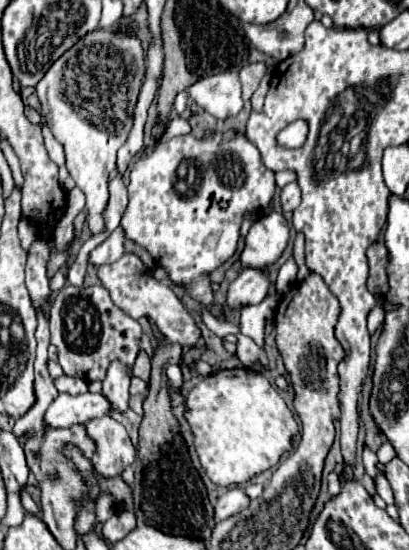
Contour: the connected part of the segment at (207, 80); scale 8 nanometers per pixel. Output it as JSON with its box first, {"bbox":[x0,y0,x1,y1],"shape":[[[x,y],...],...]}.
{"bbox":[188,71,244,119],"shape":[[[224,71],[218,75],[204,77],[188,87],[190,99],[216,119],[234,117],[244,107],[242,85],[238,73]]]}

